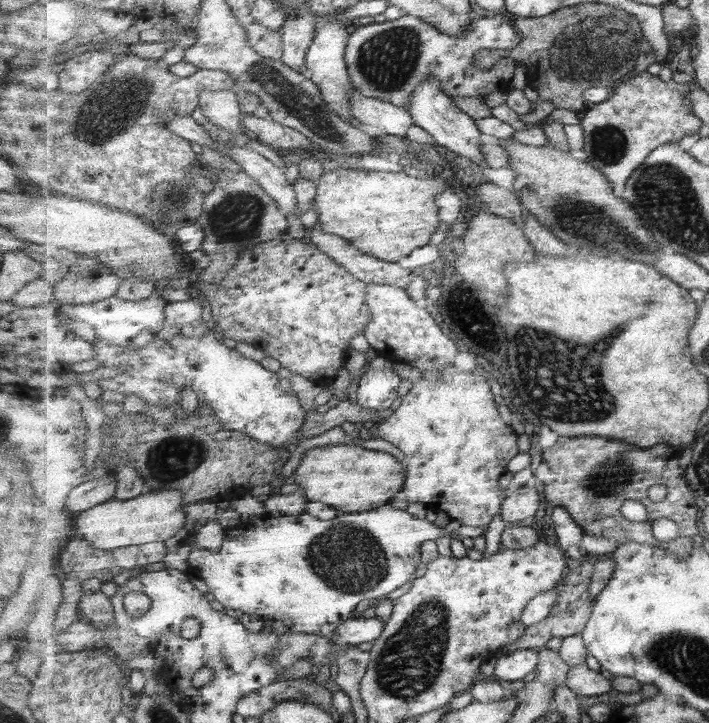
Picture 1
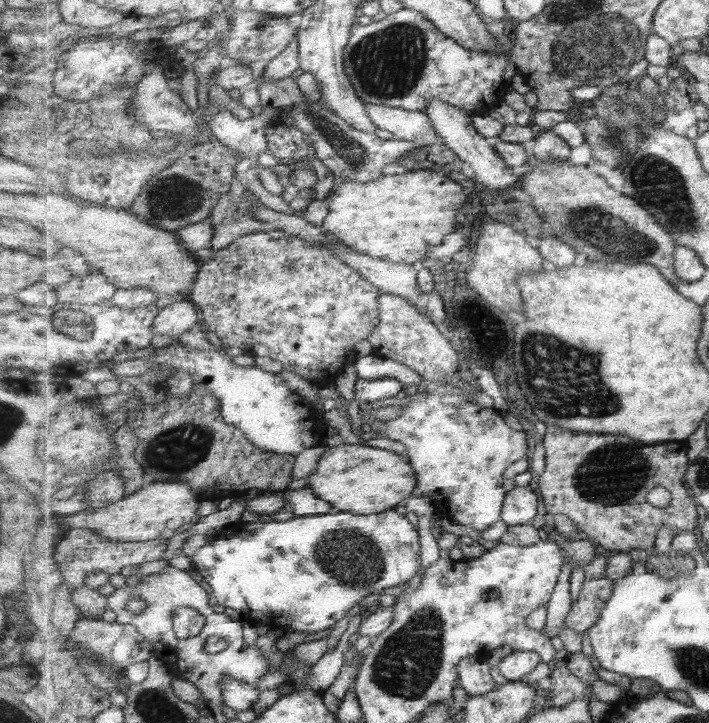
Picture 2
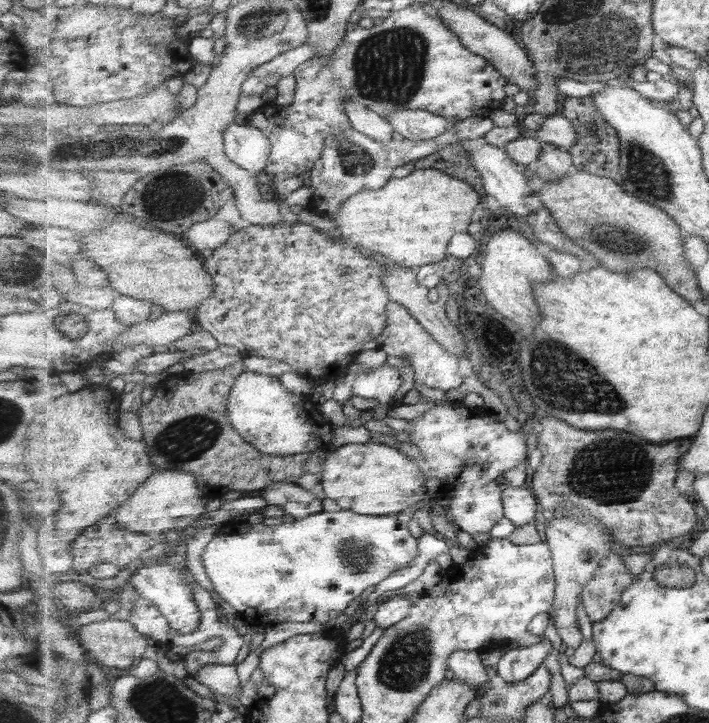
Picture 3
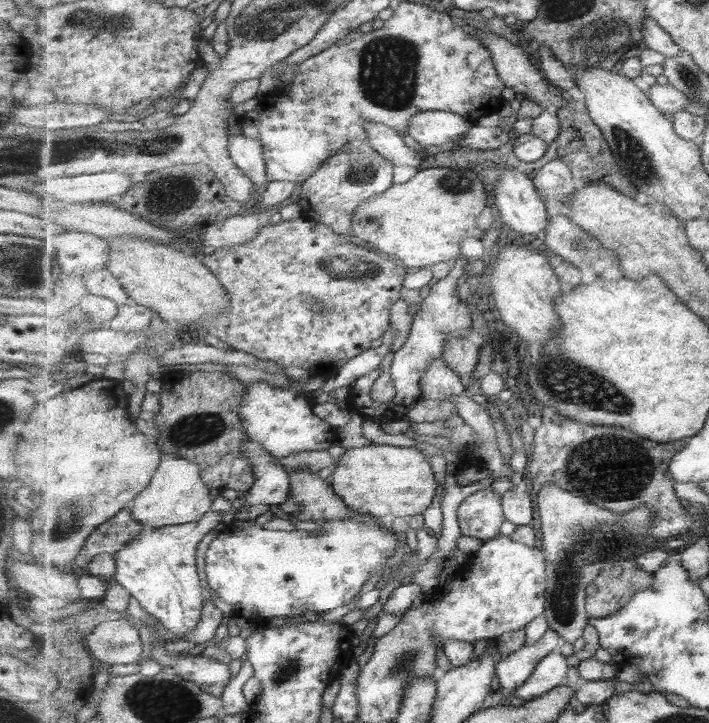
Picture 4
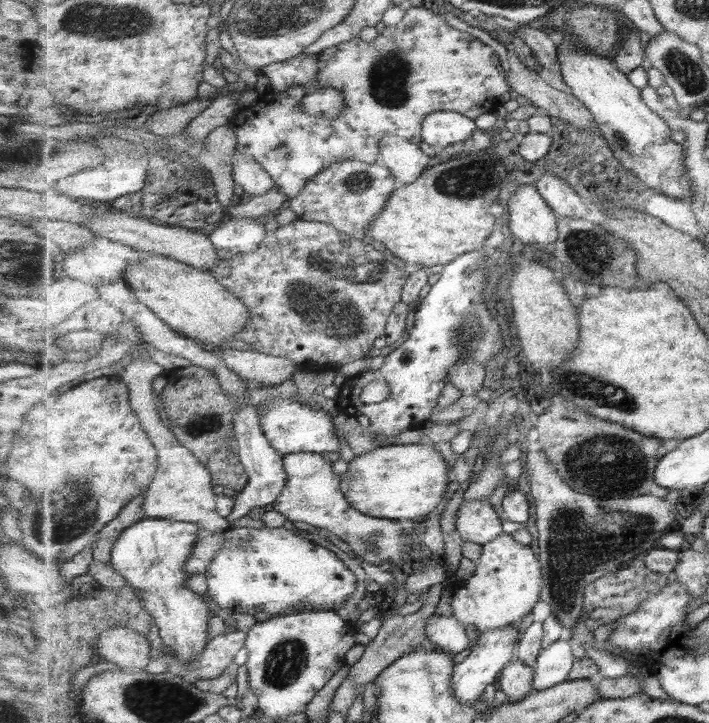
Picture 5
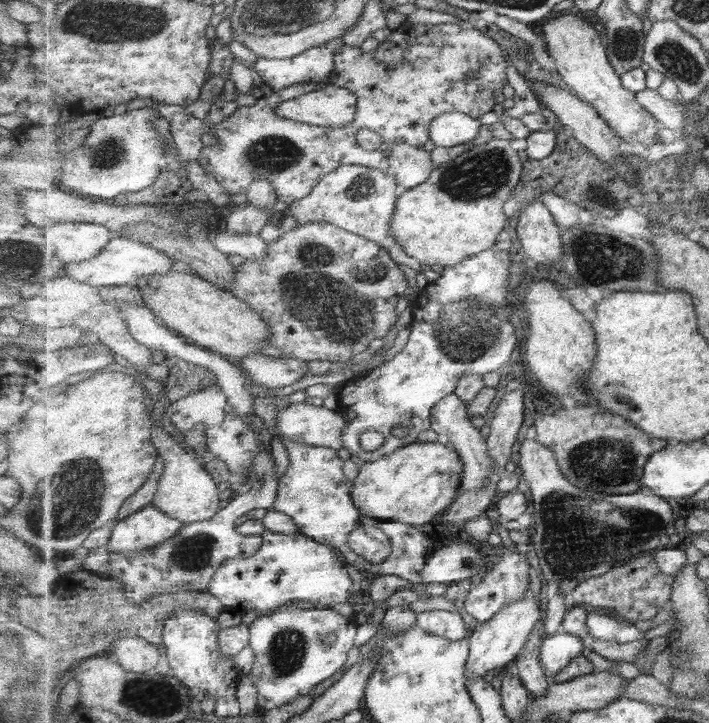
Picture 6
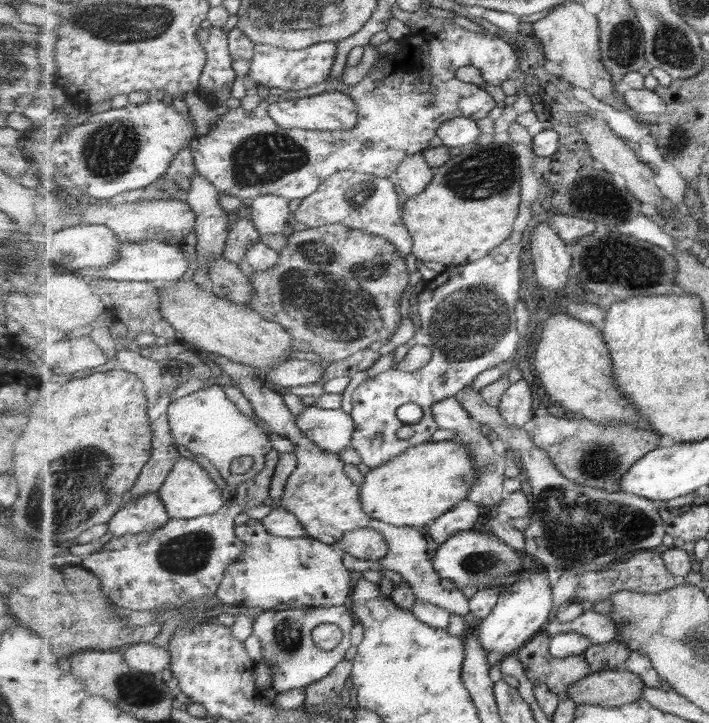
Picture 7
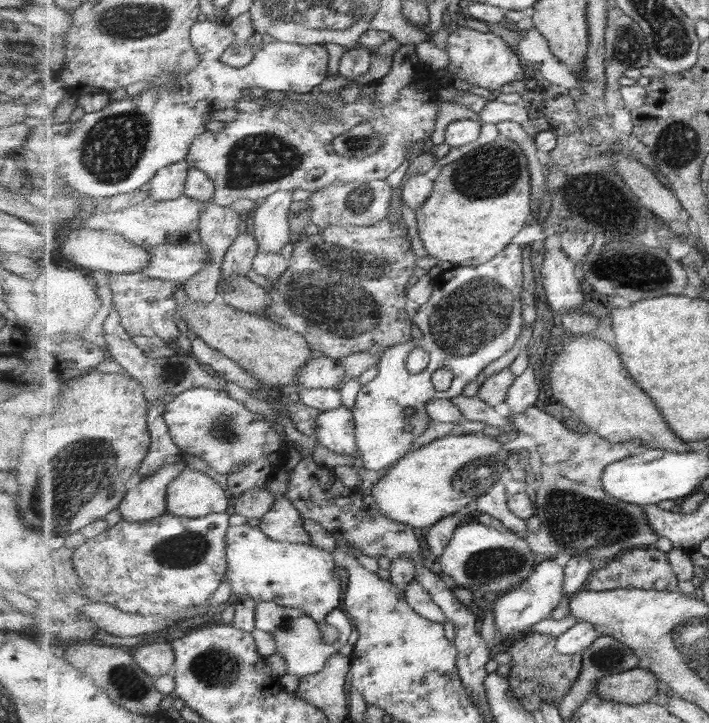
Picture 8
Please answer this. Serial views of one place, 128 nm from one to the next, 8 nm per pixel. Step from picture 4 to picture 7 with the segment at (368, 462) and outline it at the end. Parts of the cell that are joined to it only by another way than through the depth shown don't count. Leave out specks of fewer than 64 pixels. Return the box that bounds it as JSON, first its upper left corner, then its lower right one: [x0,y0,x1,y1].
[360,440,479,531]

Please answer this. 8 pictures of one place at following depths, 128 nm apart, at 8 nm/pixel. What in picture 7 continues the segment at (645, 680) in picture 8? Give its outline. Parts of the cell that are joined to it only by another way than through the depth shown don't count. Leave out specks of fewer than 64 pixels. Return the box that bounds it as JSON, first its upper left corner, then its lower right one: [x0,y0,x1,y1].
[564,668,647,707]

